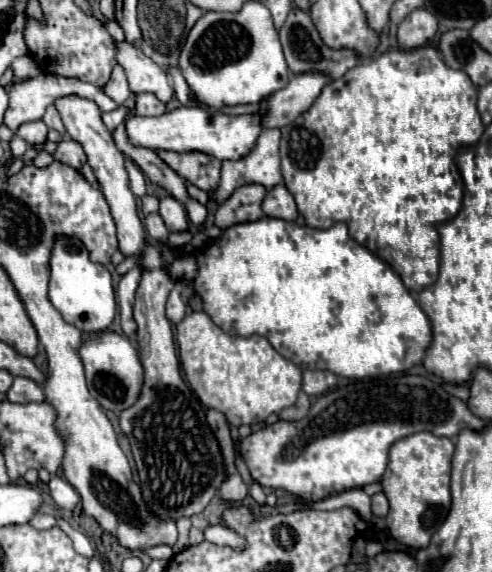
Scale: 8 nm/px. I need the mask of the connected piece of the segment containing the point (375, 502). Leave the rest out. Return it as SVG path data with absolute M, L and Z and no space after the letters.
M375 493L375 495L371 497L371 511L373 511L375 517L385 519L385 515L387 515L387 511L389 511L389 503L387 503L387 497L385 497L383 493Z

